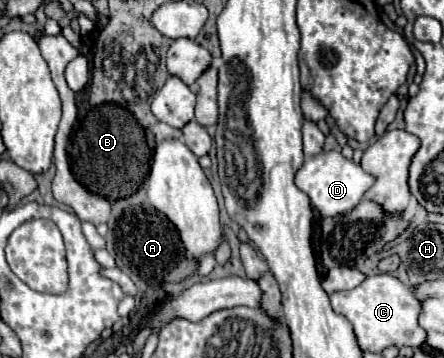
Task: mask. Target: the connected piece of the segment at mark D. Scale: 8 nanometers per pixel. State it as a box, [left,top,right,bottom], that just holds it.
[295,151,375,217]

